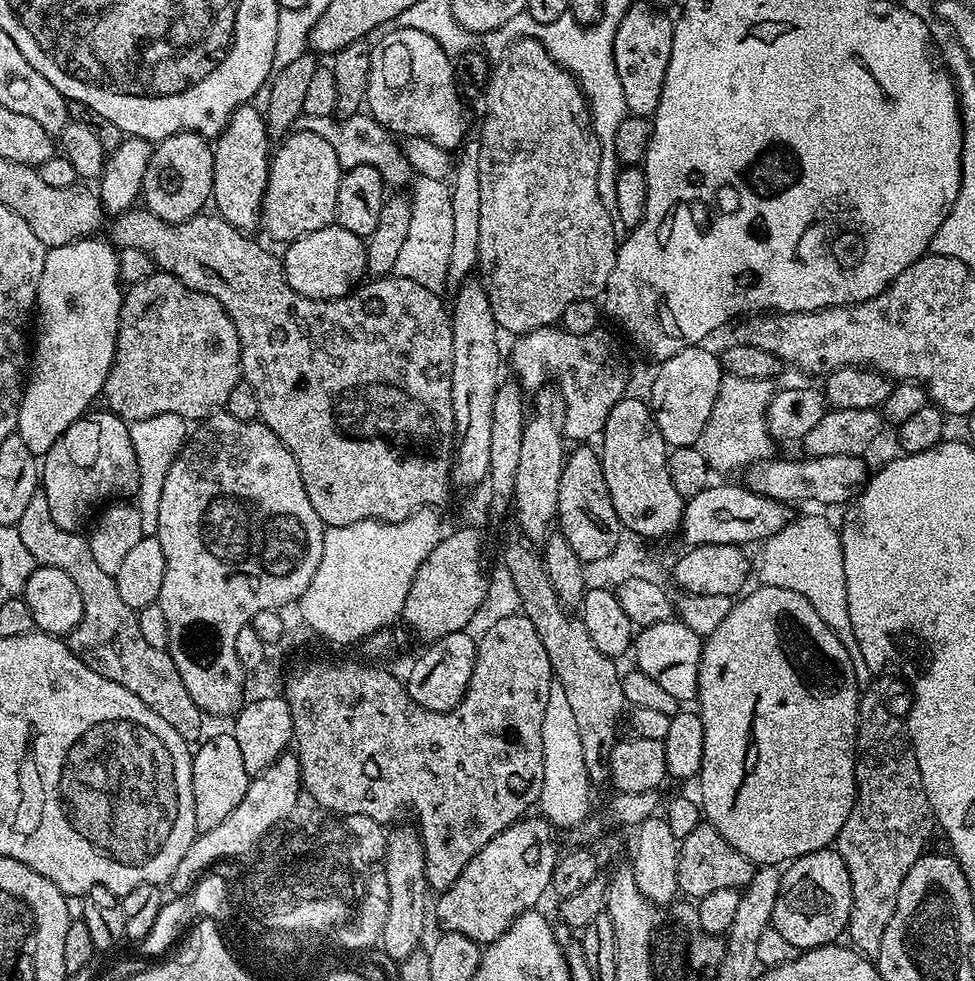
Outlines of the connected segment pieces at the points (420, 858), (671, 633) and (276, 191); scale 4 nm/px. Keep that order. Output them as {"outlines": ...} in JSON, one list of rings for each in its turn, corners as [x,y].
{"outlines":[[[[412,826],[395,828],[388,832],[388,845],[382,861],[386,883],[390,886],[390,914],[386,918],[386,926],[382,926],[379,947],[383,955],[399,962],[406,958],[406,954],[421,947],[420,939],[424,936],[424,923],[430,920],[430,900],[428,904],[430,889],[426,878],[424,847],[420,841],[419,831]]],[[[673,618],[654,626],[646,626],[635,633],[635,667],[642,674],[654,678],[654,682],[660,683],[670,694],[674,694],[676,700],[692,702],[696,698],[698,666],[703,649],[702,637],[694,634],[694,630],[690,630],[690,626],[686,626],[680,619]]],[[[296,130],[293,136],[288,136],[280,144],[280,149],[273,151],[268,166],[268,181],[264,192],[262,205],[262,228],[265,228],[276,240],[291,242],[308,232],[322,230],[336,218],[338,206],[338,186],[342,169],[339,164],[335,146],[318,133]]]]}

